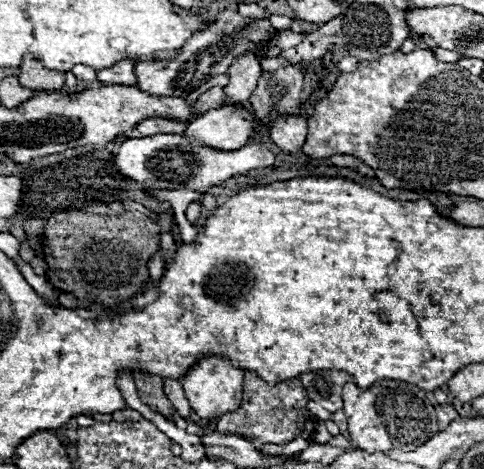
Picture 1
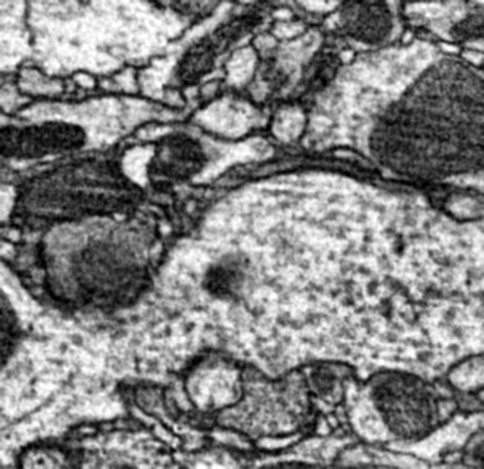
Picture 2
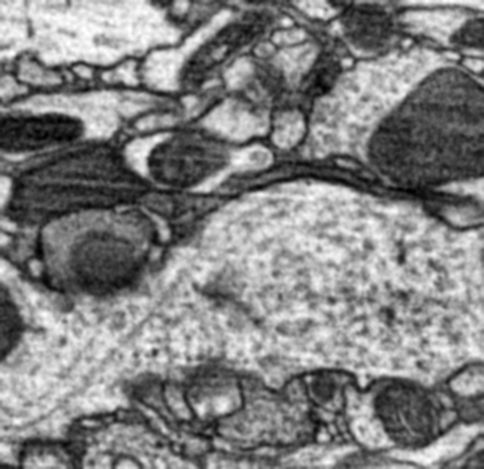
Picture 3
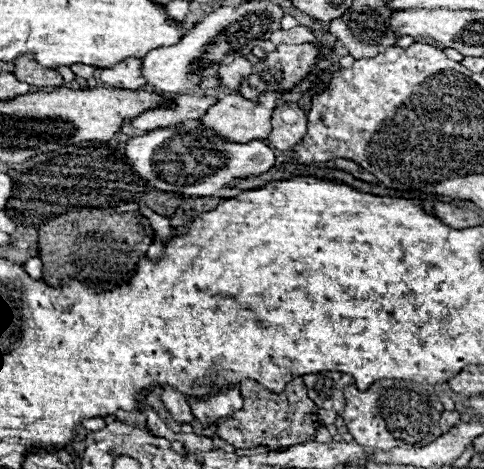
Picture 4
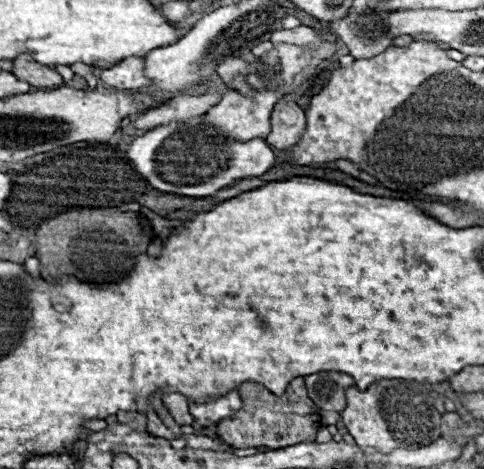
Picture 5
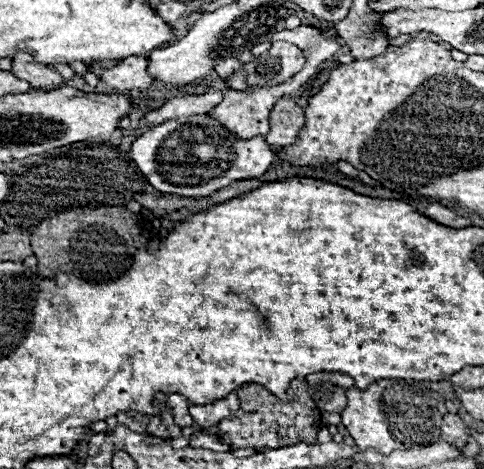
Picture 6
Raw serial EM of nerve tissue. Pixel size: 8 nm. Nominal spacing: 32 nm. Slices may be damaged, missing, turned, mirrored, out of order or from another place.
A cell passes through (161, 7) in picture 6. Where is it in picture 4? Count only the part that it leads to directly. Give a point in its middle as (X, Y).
(177, 10)

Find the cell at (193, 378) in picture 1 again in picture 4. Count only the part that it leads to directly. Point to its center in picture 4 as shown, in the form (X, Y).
(215, 407)

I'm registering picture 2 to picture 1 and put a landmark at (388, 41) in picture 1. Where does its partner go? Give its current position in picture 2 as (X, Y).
(388, 33)

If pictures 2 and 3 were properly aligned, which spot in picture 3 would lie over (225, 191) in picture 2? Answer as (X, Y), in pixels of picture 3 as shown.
(225, 199)

